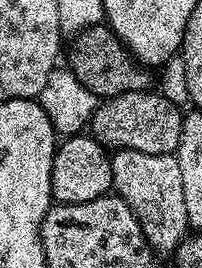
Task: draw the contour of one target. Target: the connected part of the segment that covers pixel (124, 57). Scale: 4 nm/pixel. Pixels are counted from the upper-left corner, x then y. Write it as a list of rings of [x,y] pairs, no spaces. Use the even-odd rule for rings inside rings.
[[[107,25],[90,26],[78,33],[72,42],[68,69],[98,98],[111,99],[117,94],[148,91],[152,87],[150,71],[134,60]]]

